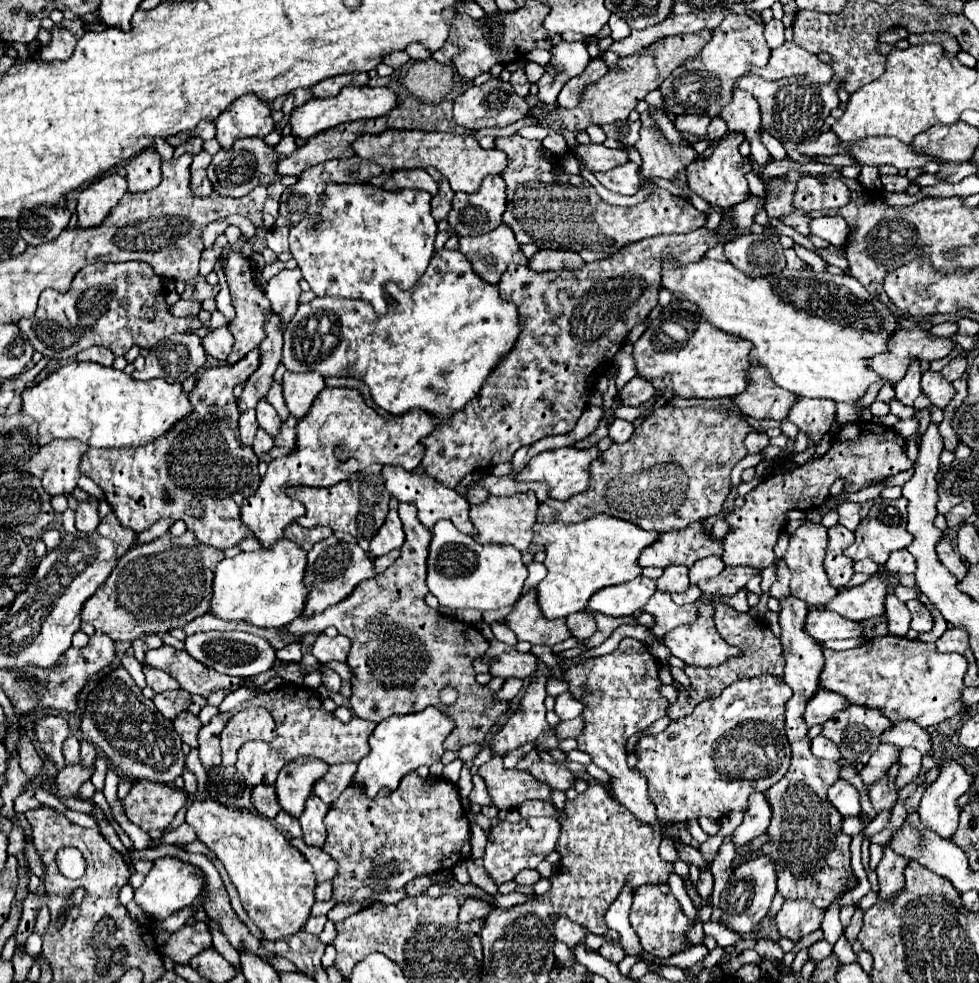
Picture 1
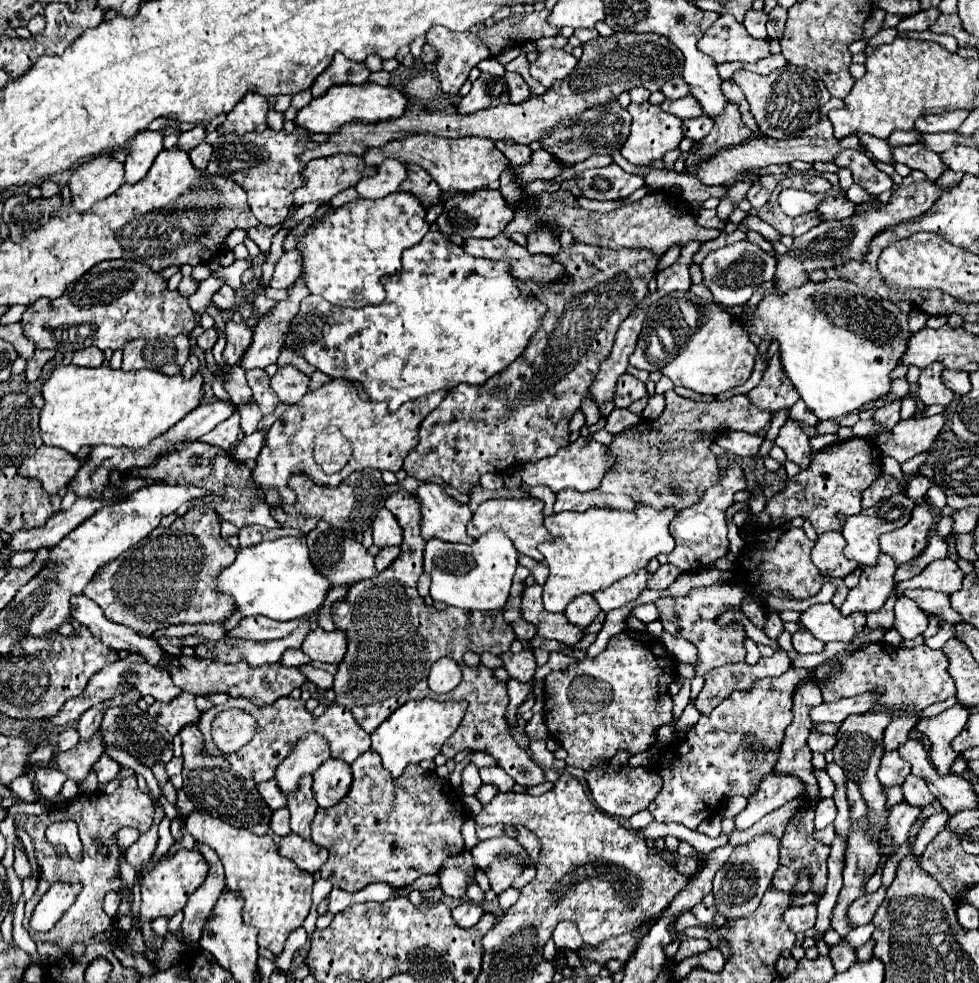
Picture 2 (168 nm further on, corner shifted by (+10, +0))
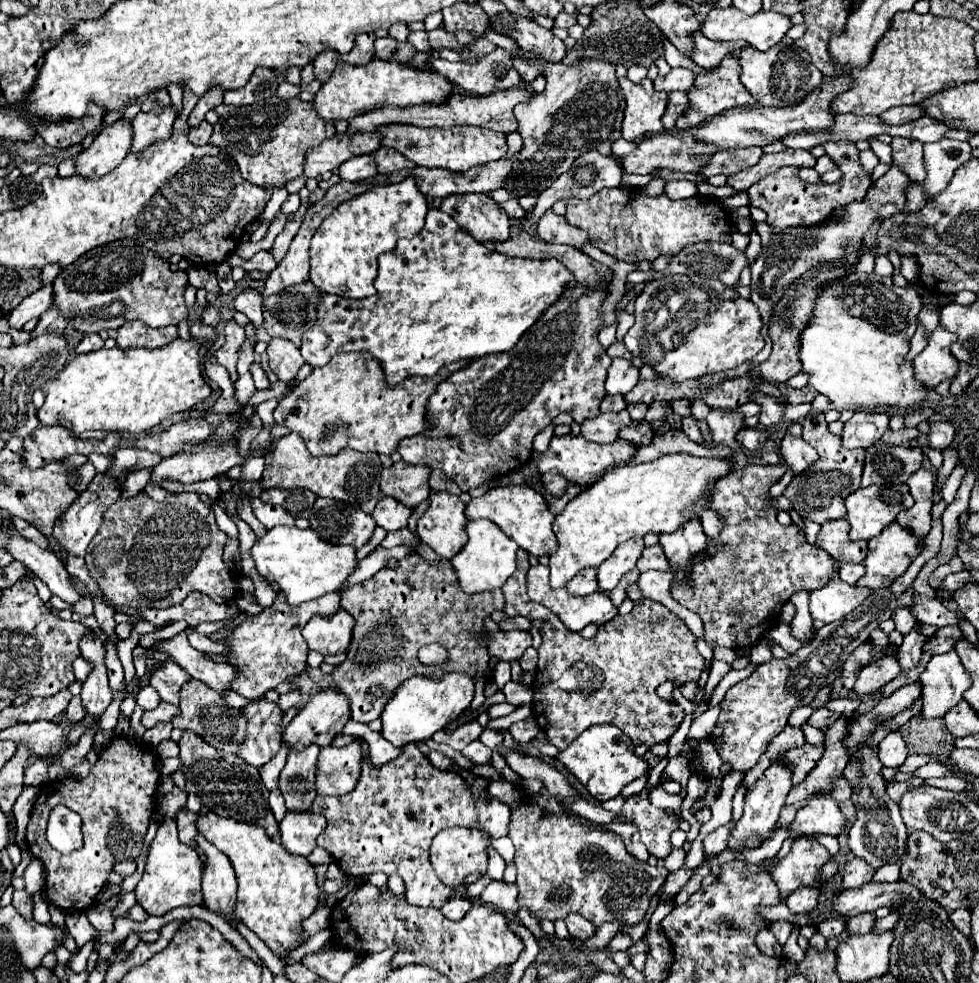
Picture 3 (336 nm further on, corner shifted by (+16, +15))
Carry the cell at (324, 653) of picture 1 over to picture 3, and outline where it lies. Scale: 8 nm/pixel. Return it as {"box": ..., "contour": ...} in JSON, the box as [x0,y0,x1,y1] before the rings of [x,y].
{"box":[302,609,354,655],"contour":[[[344,609],[336,611],[332,617],[316,615],[302,629],[302,637],[308,643],[308,649],[316,649],[322,655],[344,653],[352,639],[354,617]]]}

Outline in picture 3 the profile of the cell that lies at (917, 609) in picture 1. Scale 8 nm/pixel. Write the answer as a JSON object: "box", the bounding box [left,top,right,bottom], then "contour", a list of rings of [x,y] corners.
{"box":[892,607,916,635],"contour":[[[904,607],[904,609],[896,609],[896,613],[892,615],[894,623],[896,623],[896,631],[900,631],[902,635],[908,633],[914,625],[916,625],[916,617],[912,615],[912,609],[910,607]]]}

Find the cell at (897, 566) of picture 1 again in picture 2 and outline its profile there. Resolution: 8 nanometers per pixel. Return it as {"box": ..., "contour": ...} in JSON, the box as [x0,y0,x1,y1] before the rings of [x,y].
{"box":[880,500,934,564],"contour":[[[924,500],[920,506],[914,508],[912,518],[904,528],[898,528],[896,532],[888,532],[880,536],[882,552],[890,554],[896,560],[896,564],[914,560],[928,546],[926,538],[932,524],[934,524],[934,516],[928,500]]]}

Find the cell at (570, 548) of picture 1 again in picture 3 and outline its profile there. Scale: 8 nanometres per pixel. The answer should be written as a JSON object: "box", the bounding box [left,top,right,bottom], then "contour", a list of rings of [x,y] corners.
{"box":[550,453,730,589],"contour":[[[670,453],[662,455],[654,461],[632,465],[632,467],[616,467],[614,471],[606,473],[604,479],[600,479],[594,487],[574,497],[566,509],[556,515],[554,519],[554,535],[558,539],[558,551],[550,555],[550,589],[564,587],[572,577],[576,577],[582,569],[596,567],[604,559],[612,555],[612,551],[632,539],[632,537],[644,537],[646,533],[674,533],[684,521],[699,516],[706,535],[716,538],[724,527],[722,517],[711,509],[705,509],[703,500],[706,499],[712,485],[722,475],[726,475],[730,469],[730,463],[724,459],[706,459],[706,457],[694,457],[688,453]]]}

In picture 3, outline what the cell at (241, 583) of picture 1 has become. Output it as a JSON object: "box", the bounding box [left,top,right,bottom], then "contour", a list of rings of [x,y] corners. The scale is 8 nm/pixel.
{"box":[250,525,356,605],"contour":[[[296,525],[266,531],[266,535],[258,539],[250,549],[250,557],[256,565],[258,575],[268,583],[278,585],[280,593],[286,595],[286,601],[290,605],[300,605],[304,601],[312,601],[316,597],[336,591],[354,569],[354,555],[356,551],[350,545],[334,547],[316,537],[316,533],[310,533],[310,529],[302,531]]]}

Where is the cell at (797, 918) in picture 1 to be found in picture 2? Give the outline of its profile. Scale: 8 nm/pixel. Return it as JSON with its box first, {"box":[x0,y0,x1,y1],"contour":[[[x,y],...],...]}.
{"box":[784,904,816,934],"contour":[[[808,904],[808,906],[792,906],[784,912],[784,922],[788,924],[788,928],[798,934],[798,932],[806,932],[814,926],[816,922],[816,904]]]}

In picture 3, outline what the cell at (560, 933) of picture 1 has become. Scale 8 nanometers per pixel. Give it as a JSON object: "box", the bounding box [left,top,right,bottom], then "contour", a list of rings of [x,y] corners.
{"box":[564,913,596,941],"contour":[[[570,913],[564,921],[566,921],[566,927],[568,927],[568,931],[570,931],[570,935],[574,939],[584,941],[584,939],[588,939],[588,937],[592,937],[596,933],[596,927],[578,913]]]}

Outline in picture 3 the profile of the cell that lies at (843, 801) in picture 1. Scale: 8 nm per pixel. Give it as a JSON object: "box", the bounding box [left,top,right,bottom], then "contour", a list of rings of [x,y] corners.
{"box":[792,795,846,837],"contour":[[[812,795],[808,803],[796,813],[796,819],[792,823],[792,837],[800,833],[826,833],[838,837],[844,827],[846,817],[840,813],[838,803],[830,795]]]}

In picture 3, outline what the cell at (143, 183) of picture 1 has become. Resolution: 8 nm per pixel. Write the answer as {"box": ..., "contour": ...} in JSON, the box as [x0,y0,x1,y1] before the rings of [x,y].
{"box":[132,109,176,153],"contour":[[[154,109],[150,113],[138,113],[132,119],[132,153],[144,151],[148,145],[156,141],[164,141],[172,133],[172,123],[176,119],[176,109]]]}

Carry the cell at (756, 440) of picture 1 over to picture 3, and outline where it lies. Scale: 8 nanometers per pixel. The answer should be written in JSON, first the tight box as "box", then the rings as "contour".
{"box":[736,427,768,451],"contour":[[[742,427],[736,435],[736,441],[746,447],[748,451],[758,451],[762,447],[762,443],[768,439],[768,433],[766,431],[760,431],[760,429],[750,429],[750,427]]]}

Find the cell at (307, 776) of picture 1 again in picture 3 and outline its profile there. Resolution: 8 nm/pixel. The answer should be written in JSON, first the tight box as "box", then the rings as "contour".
{"box":[282,689,350,751],"contour":[[[322,689],[320,693],[312,695],[312,699],[302,707],[302,711],[288,723],[288,727],[284,729],[282,741],[286,745],[288,751],[302,751],[308,745],[320,745],[326,747],[332,743],[332,739],[342,733],[344,723],[348,721],[350,713],[348,713],[348,699],[336,691],[336,689]]]}

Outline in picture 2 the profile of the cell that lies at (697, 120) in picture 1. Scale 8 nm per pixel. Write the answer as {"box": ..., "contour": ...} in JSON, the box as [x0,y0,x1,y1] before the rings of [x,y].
{"box":[660,94,702,120],"contour":[[[692,94],[684,96],[682,100],[664,100],[660,106],[662,106],[664,112],[674,114],[674,116],[678,116],[682,120],[694,118],[694,116],[700,116],[702,114],[702,108],[700,108],[698,100],[694,100]]]}

